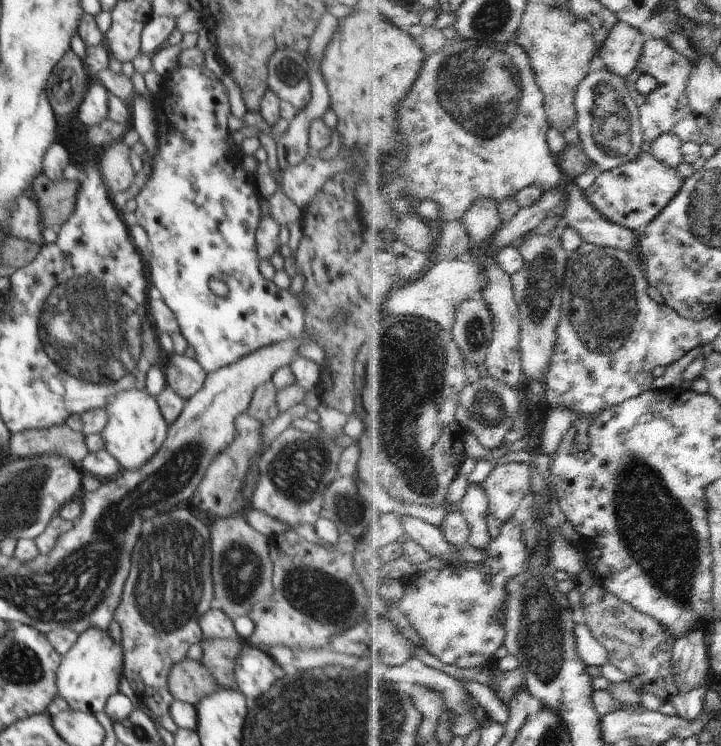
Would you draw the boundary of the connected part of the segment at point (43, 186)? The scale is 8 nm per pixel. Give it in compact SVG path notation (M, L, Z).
M44 170L36 175L31 186L37 196L43 228L59 229L74 212L80 180L70 182L64 178L53 181Z

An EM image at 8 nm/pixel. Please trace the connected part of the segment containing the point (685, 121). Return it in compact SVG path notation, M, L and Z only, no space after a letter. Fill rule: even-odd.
M654 37L650 38L644 47L643 56L640 64L636 67L632 76L629 76L629 87L633 92L633 97L641 108L641 121L645 130L645 142L654 144L667 132L673 132L681 136L685 142L701 142L702 131L699 125L699 118L691 105L691 96L689 95L689 85L691 76L695 70L693 62L690 62L688 56L678 52L668 40ZM650 74L656 78L658 86L655 91L649 95L643 95L636 82L644 76Z

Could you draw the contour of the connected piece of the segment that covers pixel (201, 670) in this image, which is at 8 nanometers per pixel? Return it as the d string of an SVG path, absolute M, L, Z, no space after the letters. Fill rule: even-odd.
M185 657L168 672L168 690L175 700L196 704L216 692L219 686L201 662Z

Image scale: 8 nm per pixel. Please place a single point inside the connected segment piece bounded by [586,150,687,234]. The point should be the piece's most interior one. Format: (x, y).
(634, 194)

